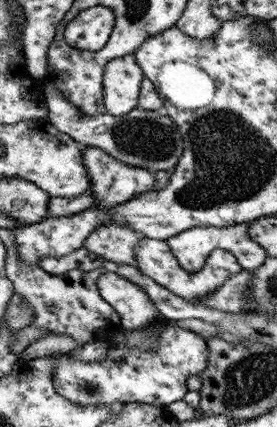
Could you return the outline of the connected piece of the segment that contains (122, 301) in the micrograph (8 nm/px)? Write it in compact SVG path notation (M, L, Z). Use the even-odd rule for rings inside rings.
M105 273L99 278L99 289L104 299L113 303L121 315L121 330L136 330L145 323L162 316L147 292L117 273Z

